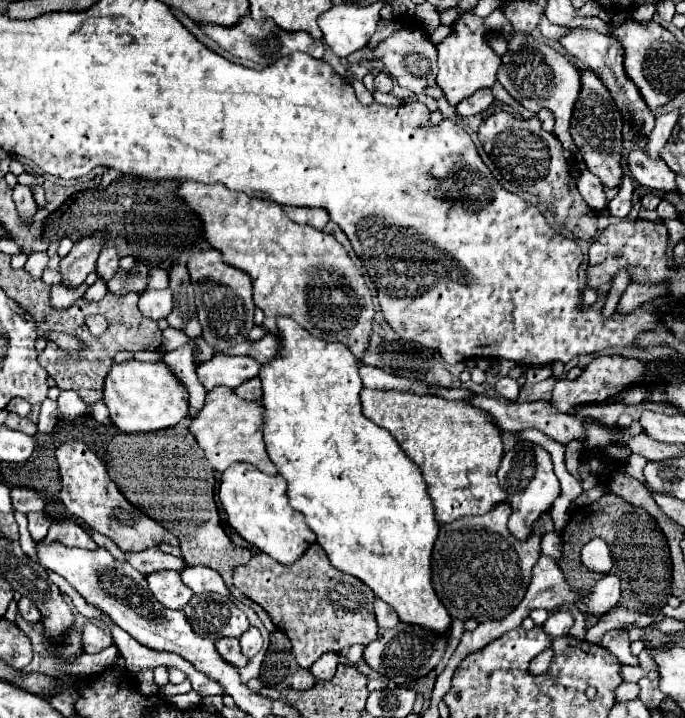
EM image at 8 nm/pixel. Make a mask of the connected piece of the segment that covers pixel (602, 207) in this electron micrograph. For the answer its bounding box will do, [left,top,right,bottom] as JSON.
[578,172,608,212]

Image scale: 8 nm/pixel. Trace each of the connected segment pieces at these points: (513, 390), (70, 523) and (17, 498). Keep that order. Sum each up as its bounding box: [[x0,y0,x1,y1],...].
[[496,376,520,400],[40,520,96,550],[12,488,44,512]]

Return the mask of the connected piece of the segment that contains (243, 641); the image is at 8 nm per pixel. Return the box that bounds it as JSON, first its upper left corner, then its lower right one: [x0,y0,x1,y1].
[240,626,262,658]

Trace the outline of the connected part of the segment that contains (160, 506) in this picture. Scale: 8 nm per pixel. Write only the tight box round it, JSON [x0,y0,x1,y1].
[106,420,275,633]

